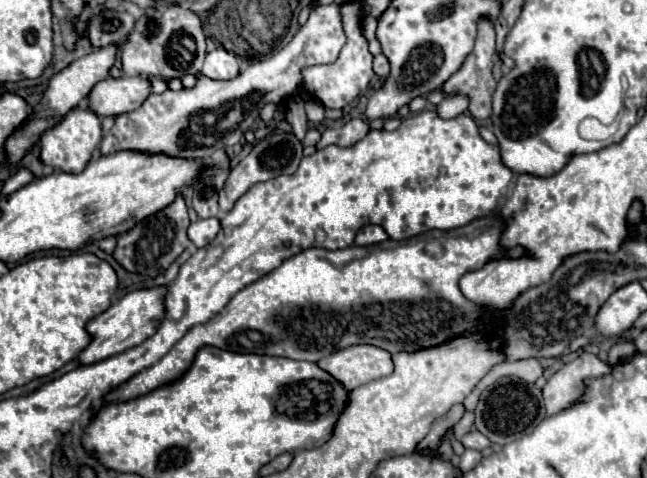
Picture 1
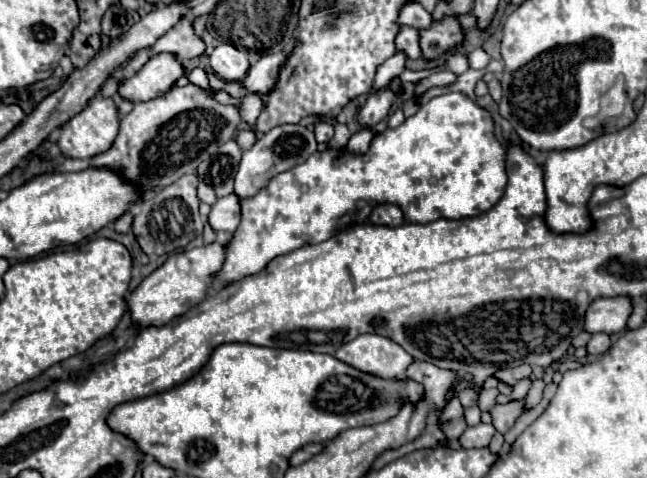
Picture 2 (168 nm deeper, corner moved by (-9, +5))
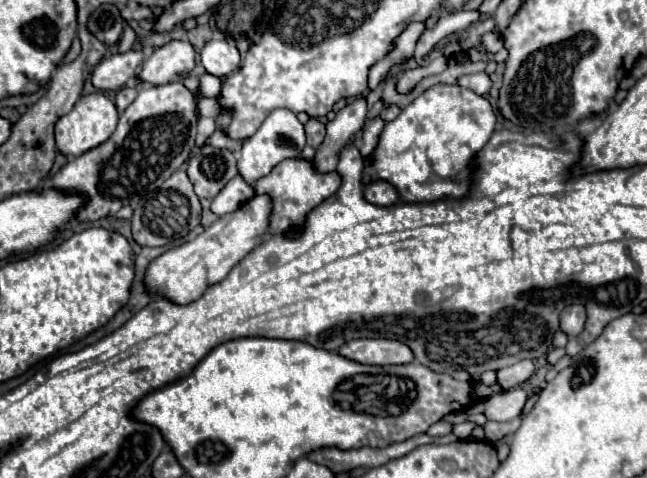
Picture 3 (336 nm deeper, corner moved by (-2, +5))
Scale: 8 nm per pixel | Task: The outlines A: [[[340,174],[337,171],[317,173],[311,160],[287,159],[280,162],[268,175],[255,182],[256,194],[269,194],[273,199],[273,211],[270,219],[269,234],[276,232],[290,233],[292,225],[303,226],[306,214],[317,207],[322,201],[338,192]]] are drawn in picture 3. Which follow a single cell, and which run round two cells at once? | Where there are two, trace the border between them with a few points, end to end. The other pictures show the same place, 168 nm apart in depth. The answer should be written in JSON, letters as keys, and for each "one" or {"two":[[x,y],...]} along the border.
{"A":"one"}

